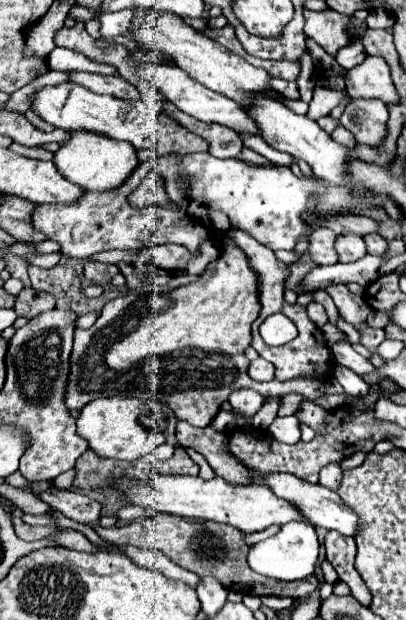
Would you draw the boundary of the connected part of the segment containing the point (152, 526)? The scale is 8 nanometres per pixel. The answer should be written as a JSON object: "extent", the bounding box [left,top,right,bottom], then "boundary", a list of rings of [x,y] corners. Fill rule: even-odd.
{"extent":[91,512,319,598],"boundary":[[[157,512],[155,516],[149,516],[145,520],[131,522],[123,528],[101,528],[99,522],[91,524],[93,530],[107,542],[121,546],[125,542],[139,544],[143,548],[155,548],[163,552],[167,558],[171,558],[177,566],[187,568],[195,572],[197,576],[213,576],[217,578],[227,590],[241,592],[241,594],[251,594],[257,590],[257,596],[289,596],[289,598],[307,598],[315,590],[319,590],[319,580],[315,574],[297,580],[297,582],[283,582],[283,580],[273,580],[265,578],[257,572],[253,572],[247,564],[247,552],[251,546],[245,544],[245,532],[239,528],[231,528],[227,524],[211,522],[211,520],[187,520],[179,516],[171,516],[167,512]]]}

